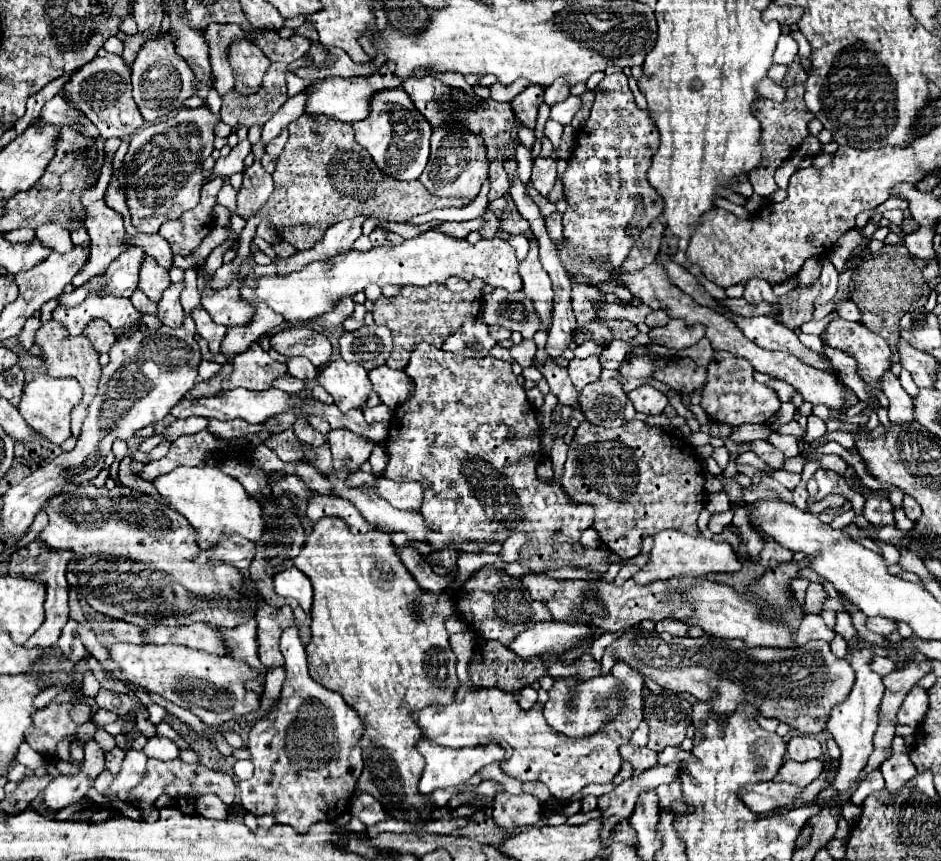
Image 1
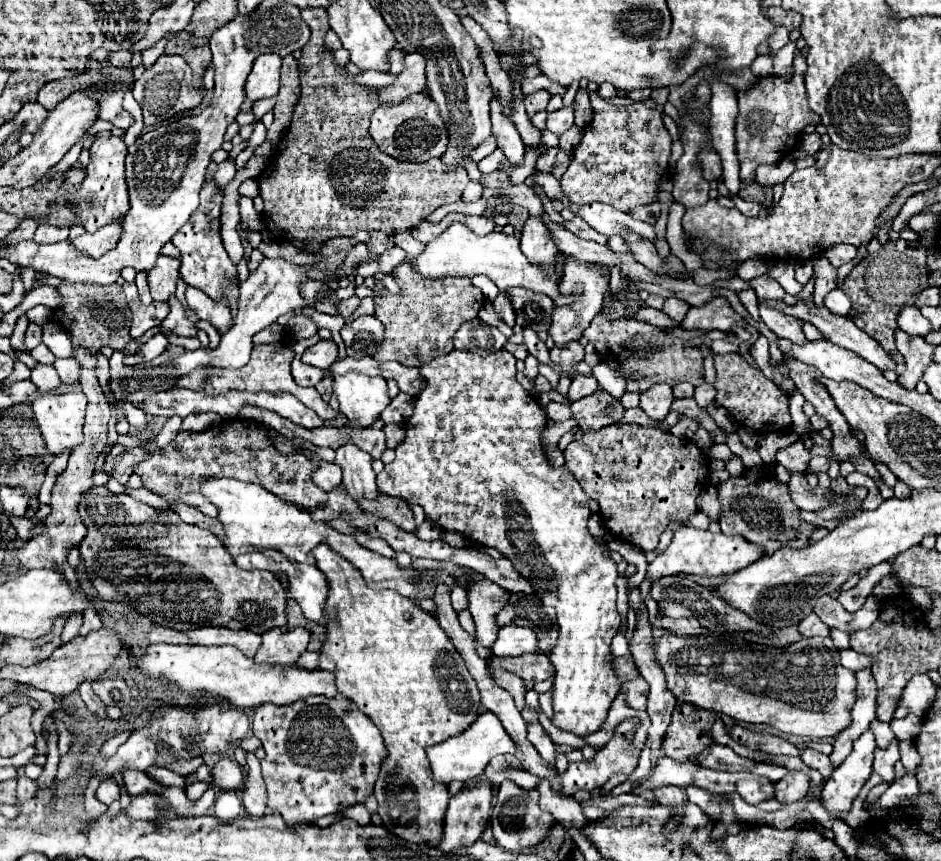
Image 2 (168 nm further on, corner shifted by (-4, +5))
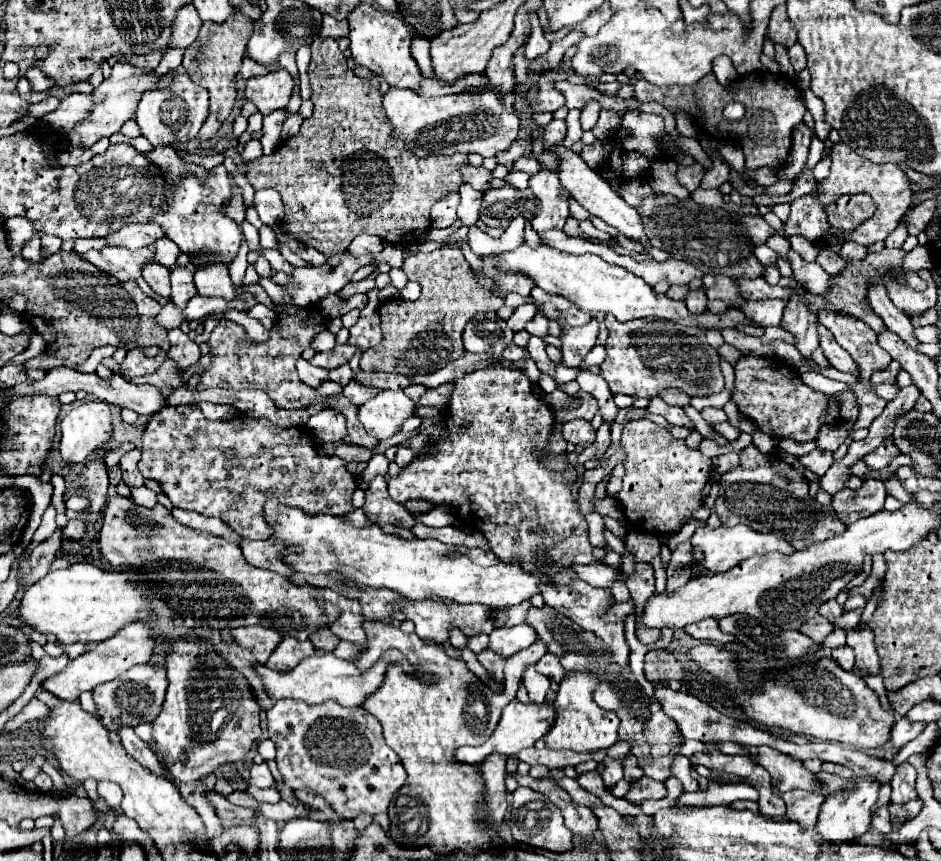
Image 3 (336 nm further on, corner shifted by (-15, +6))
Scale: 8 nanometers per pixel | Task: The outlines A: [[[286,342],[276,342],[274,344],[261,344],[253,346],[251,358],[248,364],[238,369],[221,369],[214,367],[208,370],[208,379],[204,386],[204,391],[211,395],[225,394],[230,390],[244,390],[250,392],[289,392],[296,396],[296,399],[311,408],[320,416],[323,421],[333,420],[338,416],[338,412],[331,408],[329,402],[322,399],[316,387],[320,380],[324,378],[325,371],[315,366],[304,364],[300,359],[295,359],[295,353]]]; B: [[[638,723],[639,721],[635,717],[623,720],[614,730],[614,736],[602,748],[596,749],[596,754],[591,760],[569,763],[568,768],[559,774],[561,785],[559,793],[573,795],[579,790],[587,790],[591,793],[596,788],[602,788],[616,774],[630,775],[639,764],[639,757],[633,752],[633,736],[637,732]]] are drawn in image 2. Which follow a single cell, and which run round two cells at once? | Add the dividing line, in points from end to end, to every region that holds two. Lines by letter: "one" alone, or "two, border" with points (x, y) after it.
A: two, border (294, 359), (290, 362), (292, 378), (300, 385), (313, 386), (315, 388)
B: one

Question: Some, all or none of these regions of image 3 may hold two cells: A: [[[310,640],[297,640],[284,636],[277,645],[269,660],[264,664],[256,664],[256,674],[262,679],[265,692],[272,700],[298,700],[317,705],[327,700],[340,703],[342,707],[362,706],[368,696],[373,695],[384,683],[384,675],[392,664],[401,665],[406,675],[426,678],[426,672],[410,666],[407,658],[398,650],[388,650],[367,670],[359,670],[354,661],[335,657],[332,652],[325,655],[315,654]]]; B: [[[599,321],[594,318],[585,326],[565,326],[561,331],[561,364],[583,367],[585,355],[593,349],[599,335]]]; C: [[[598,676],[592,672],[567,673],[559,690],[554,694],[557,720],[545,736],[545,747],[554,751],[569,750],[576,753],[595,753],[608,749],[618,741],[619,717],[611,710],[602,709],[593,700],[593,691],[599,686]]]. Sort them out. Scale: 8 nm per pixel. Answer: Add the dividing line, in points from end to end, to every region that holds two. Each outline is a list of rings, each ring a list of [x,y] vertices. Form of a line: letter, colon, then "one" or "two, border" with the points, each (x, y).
A: two, border (316, 654), (307, 656), (287, 671), (273, 670), (264, 664)
B: one
C: one

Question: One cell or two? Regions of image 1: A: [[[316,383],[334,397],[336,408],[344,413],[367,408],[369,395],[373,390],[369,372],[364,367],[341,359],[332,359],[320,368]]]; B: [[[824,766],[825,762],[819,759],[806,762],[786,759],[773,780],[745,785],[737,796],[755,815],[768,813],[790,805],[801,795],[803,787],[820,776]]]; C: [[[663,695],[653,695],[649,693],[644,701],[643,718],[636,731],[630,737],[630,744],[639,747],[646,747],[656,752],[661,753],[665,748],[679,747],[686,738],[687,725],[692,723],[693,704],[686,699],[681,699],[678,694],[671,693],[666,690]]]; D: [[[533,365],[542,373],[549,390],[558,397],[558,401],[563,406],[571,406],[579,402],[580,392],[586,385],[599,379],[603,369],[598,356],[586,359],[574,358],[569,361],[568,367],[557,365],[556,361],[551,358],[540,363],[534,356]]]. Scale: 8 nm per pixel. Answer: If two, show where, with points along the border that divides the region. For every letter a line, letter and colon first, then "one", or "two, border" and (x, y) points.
A: one
B: two, border (773, 780), (786, 781), (801, 788)
C: two, border (644, 715), (649, 728), (647, 745)
D: two, border (567, 367), (572, 386), (579, 393)

